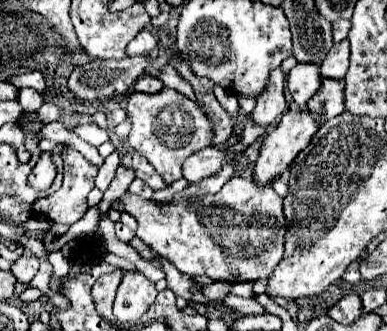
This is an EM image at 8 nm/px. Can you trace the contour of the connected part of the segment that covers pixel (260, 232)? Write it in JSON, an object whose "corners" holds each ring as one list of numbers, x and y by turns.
{"corners":[[237,176,217,194,191,204,175,202,161,206,129,192,125,192,121,200,125,210,139,222,135,234,159,252,159,256,171,260,179,272,189,276,209,276,221,282,253,282,269,278,283,258,287,232,283,198,275,194,271,184,257,188,251,180]]}

